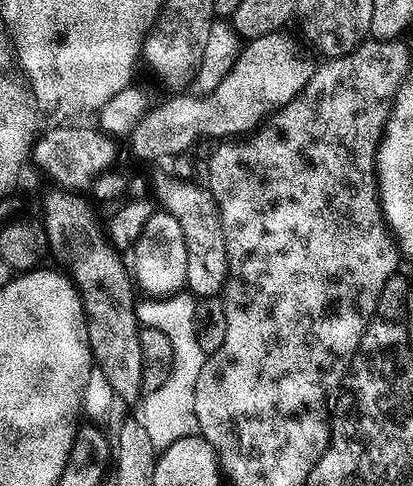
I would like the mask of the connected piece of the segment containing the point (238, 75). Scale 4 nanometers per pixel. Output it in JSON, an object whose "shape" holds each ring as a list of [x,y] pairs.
{"shape":[[[285,30],[259,35],[257,39],[248,41],[240,49],[233,69],[221,80],[221,85],[217,86],[212,95],[173,94],[171,95],[173,97],[167,100],[150,105],[130,133],[129,140],[134,152],[141,158],[165,158],[189,149],[198,138],[213,136],[215,137],[213,139],[217,140],[254,131],[276,109],[283,108],[292,101],[308,84],[309,78],[315,72],[317,64],[316,61],[313,62],[314,55],[302,41],[297,38],[296,40]]]}

